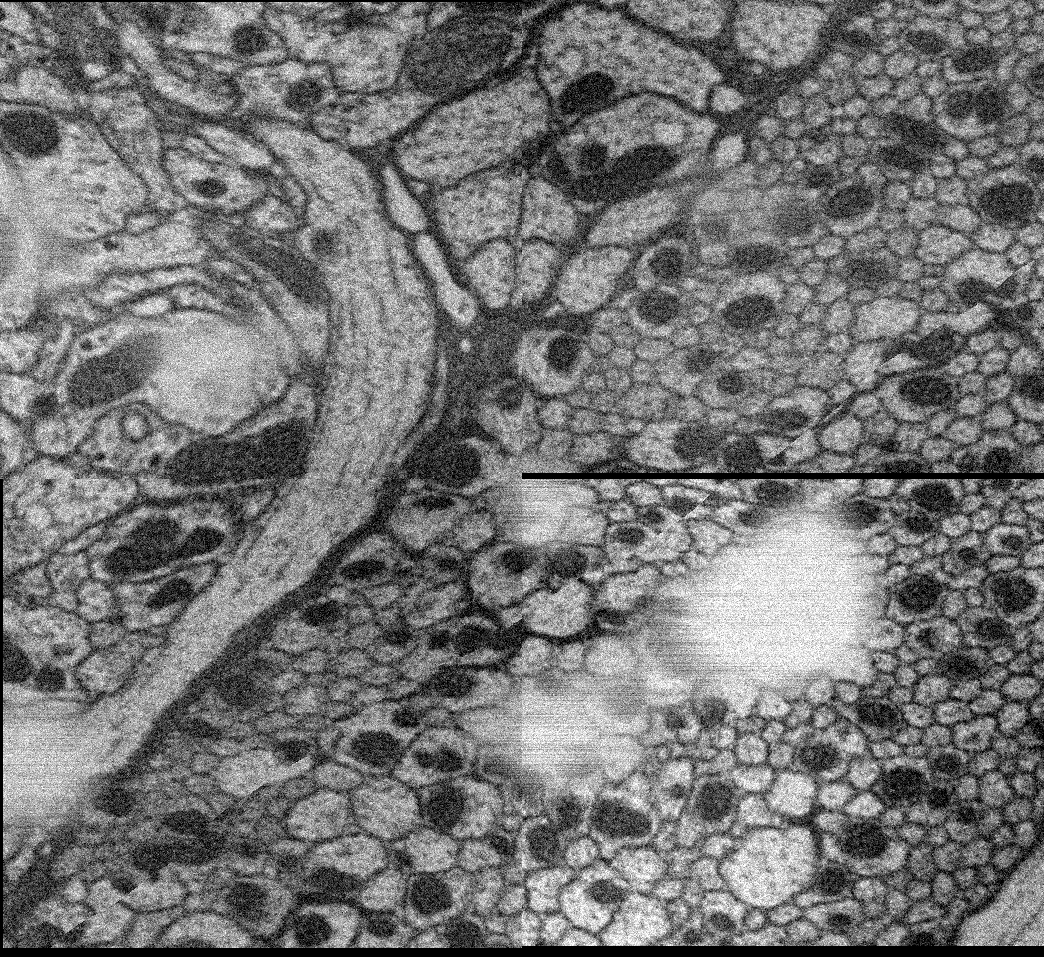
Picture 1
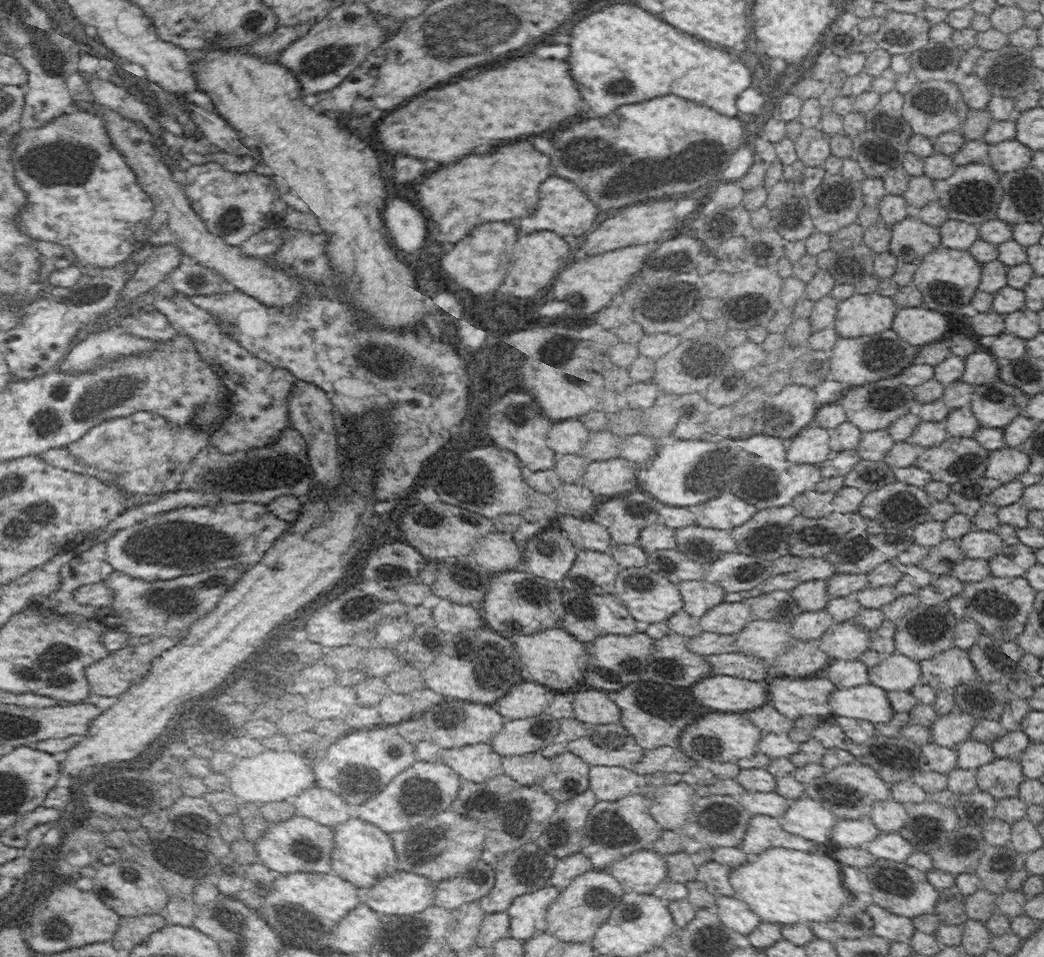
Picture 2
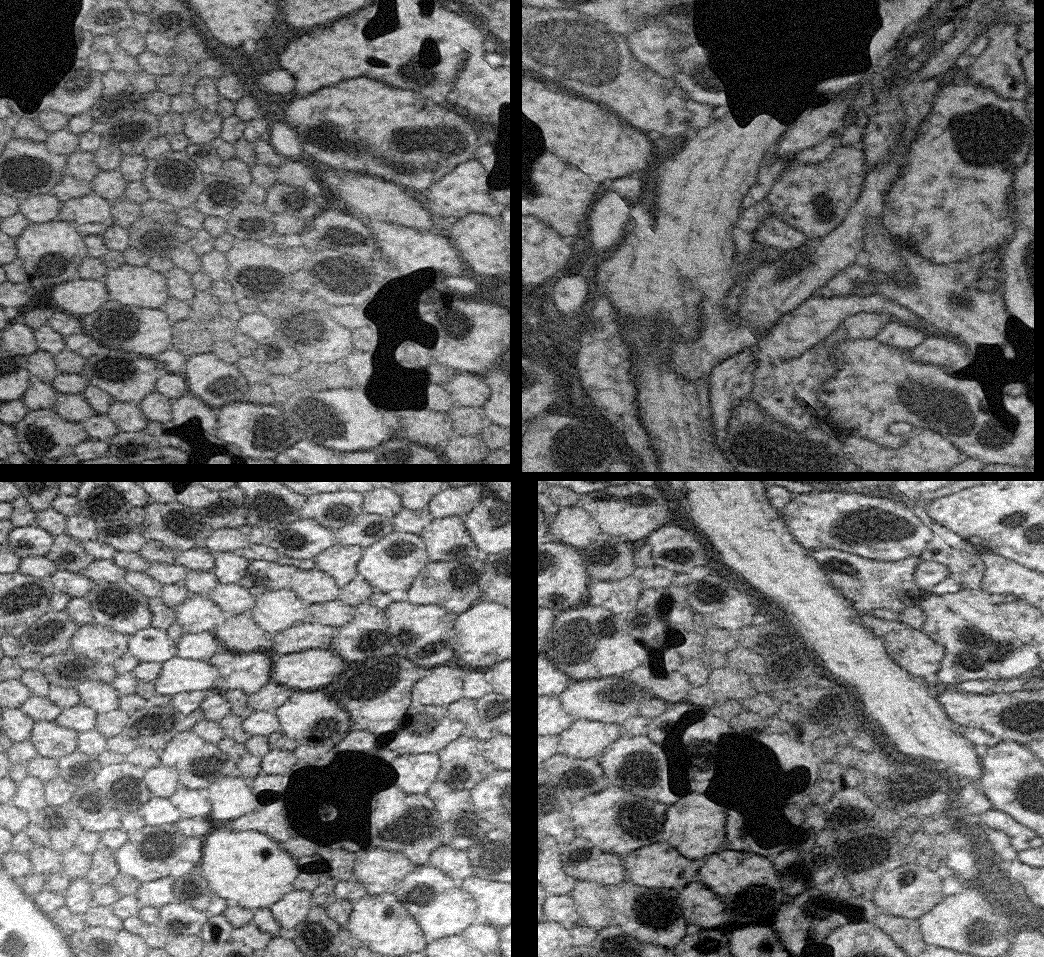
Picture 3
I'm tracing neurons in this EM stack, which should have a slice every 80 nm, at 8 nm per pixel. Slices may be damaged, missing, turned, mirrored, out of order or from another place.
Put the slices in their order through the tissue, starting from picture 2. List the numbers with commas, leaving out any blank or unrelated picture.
2, 3, 1

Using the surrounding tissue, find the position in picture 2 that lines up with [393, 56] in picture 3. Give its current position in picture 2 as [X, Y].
[643, 73]

